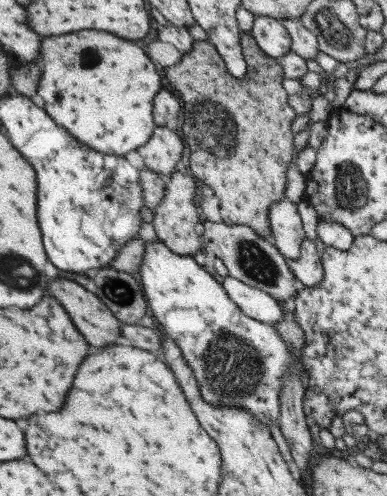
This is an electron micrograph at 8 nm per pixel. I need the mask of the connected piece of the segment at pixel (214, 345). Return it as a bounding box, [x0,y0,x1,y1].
[135,241,311,427]

